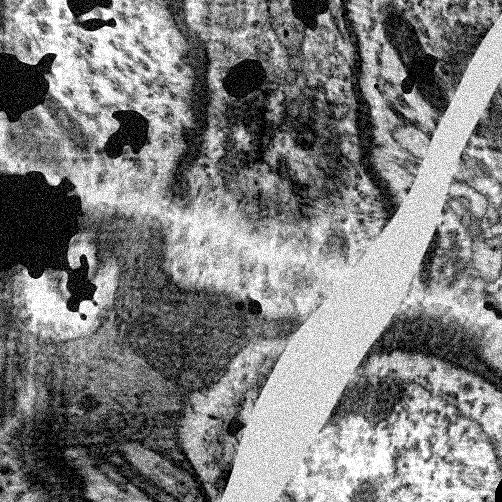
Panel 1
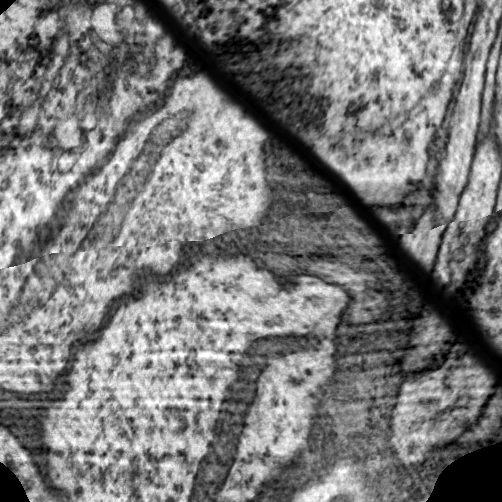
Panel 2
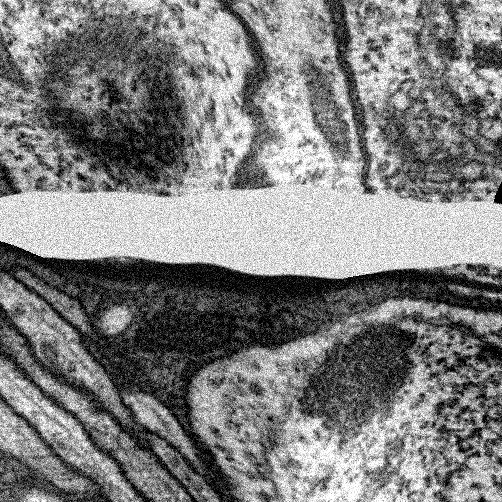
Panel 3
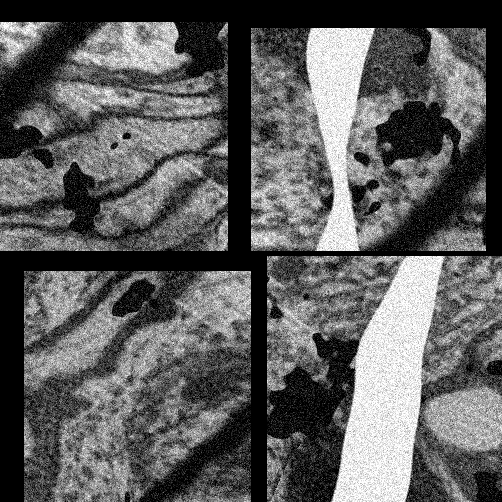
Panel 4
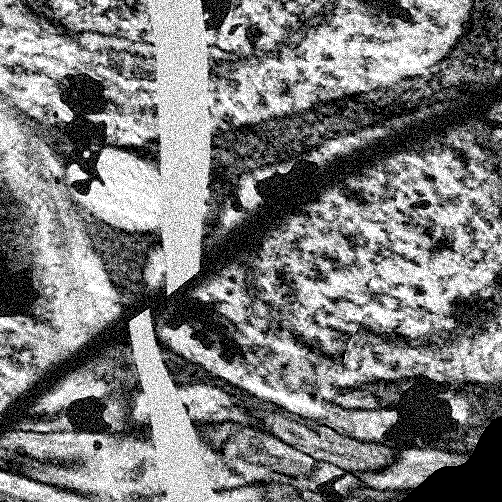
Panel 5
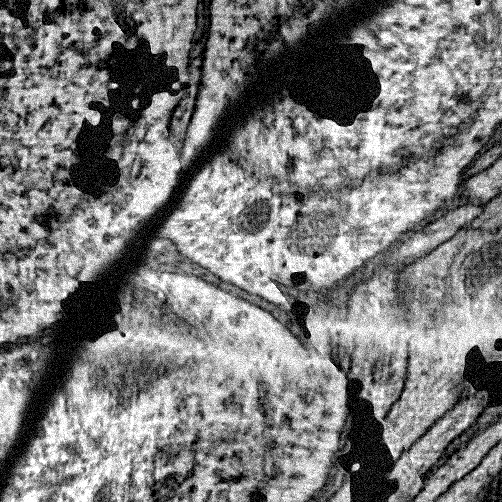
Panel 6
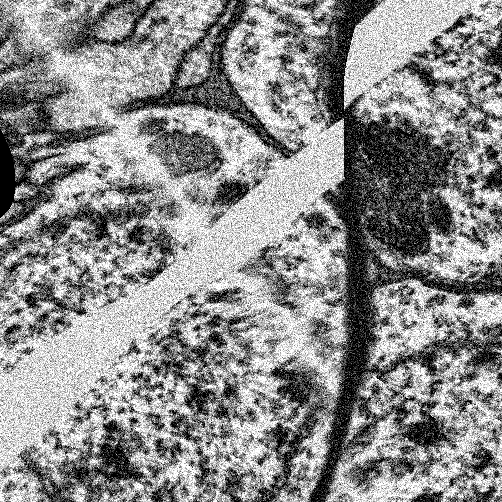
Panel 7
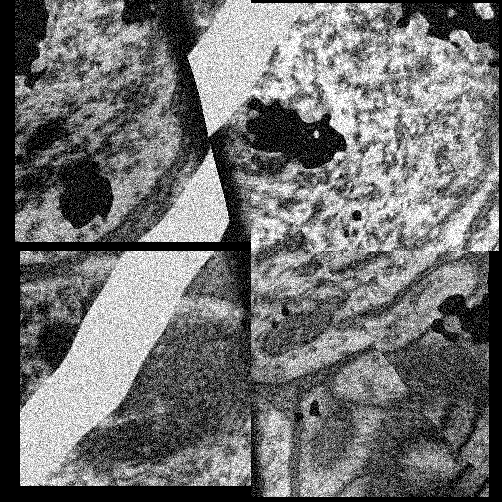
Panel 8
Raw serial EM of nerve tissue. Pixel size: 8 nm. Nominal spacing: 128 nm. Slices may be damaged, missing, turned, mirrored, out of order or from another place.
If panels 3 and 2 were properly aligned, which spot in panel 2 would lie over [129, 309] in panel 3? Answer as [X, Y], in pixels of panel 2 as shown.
[363, 288]

